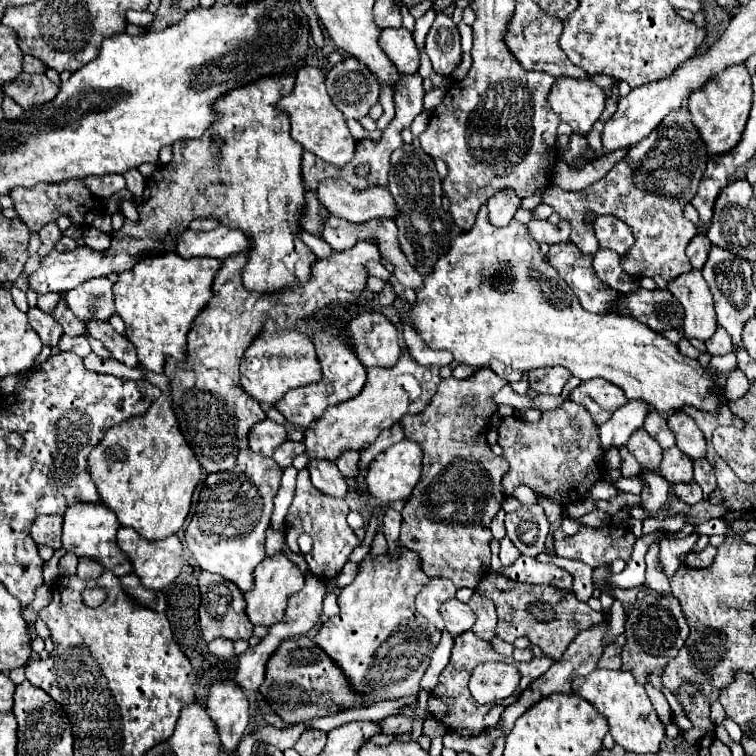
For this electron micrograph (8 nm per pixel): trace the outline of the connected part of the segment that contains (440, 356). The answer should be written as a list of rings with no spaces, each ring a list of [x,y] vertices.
[[[402,320],[400,323],[402,336],[406,345],[408,345],[408,353],[424,367],[444,367],[448,363],[452,363],[452,353],[448,351],[434,351],[430,347],[426,347],[418,334],[412,329],[407,320]]]

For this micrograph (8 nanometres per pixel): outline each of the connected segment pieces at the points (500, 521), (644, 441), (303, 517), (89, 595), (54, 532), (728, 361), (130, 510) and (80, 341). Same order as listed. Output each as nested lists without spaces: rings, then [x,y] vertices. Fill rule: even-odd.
[[[500,509],[500,511],[496,513],[496,517],[494,517],[492,525],[490,525],[494,539],[498,539],[498,541],[500,541],[500,539],[504,539],[504,535],[506,535],[506,527],[504,527],[504,515],[506,515],[506,511],[504,511],[504,509]]]
[[[644,429],[632,433],[632,437],[628,439],[628,451],[636,457],[636,461],[642,465],[644,471],[658,471],[662,449]]]
[[[308,469],[298,471],[296,495],[294,495],[294,501],[292,501],[288,515],[286,515],[288,533],[290,533],[290,537],[294,537],[290,541],[296,541],[296,537],[298,537],[296,533],[308,533],[312,537],[314,545],[312,545],[312,551],[306,553],[306,563],[308,563],[310,573],[320,579],[334,579],[342,571],[352,549],[358,545],[354,531],[346,523],[348,511],[350,509],[344,499],[326,497],[320,491],[316,491],[316,487],[312,487],[312,481],[308,479]],[[292,523],[296,525],[294,529],[292,529]]]
[[[86,589],[84,591],[84,601],[86,601],[86,605],[90,605],[90,607],[96,607],[96,605],[100,605],[102,601],[106,599],[106,593],[104,593],[104,589]]]
[[[40,515],[32,523],[32,539],[36,543],[50,545],[52,549],[60,549],[60,537],[62,537],[62,517],[60,515]]]
[[[722,355],[722,357],[712,357],[708,365],[714,373],[730,373],[736,369],[736,359],[734,355]]]
[[[140,363],[136,367],[140,371],[144,371],[144,377],[148,381],[152,381],[156,387],[162,389],[162,397],[158,401],[154,401],[144,415],[132,417],[132,419],[108,429],[104,433],[104,439],[100,439],[100,443],[88,455],[88,471],[92,475],[92,481],[96,483],[100,501],[116,513],[118,521],[124,527],[132,527],[140,537],[154,541],[154,539],[164,539],[168,535],[176,535],[180,531],[180,527],[184,525],[184,519],[190,511],[192,493],[202,475],[202,467],[200,467],[198,459],[194,457],[190,445],[186,443],[184,435],[178,429],[176,415],[172,413],[172,407],[170,407],[168,377],[164,373],[152,373],[152,371],[144,369]]]
[[[62,335],[62,337],[60,337],[60,343],[58,343],[58,349],[60,349],[60,351],[76,353],[76,355],[80,355],[80,357],[86,357],[86,355],[92,351],[86,335],[78,335],[78,337]]]

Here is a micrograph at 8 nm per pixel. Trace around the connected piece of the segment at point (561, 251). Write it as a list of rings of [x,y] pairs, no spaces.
[[[566,241],[550,245],[548,261],[564,277],[586,311],[612,313],[612,303],[620,299],[620,291],[598,279],[592,267],[592,255],[584,255],[572,241]]]

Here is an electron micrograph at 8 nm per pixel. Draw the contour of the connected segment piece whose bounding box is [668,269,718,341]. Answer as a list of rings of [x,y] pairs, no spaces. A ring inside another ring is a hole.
[[[698,269],[678,275],[668,285],[668,291],[682,303],[686,311],[684,339],[708,341],[716,331],[716,313],[712,307],[712,293]]]

